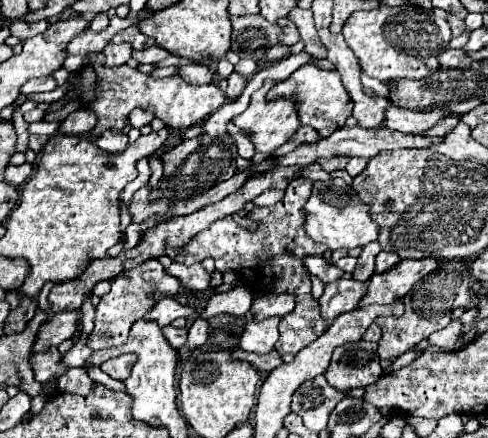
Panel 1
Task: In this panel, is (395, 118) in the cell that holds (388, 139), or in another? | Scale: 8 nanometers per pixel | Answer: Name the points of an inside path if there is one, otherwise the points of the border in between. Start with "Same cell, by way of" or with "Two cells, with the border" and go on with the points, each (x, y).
Two cells, with the border (383, 125), (385, 127), (388, 127), (389, 129), (401, 133), (413, 135), (421, 134)

